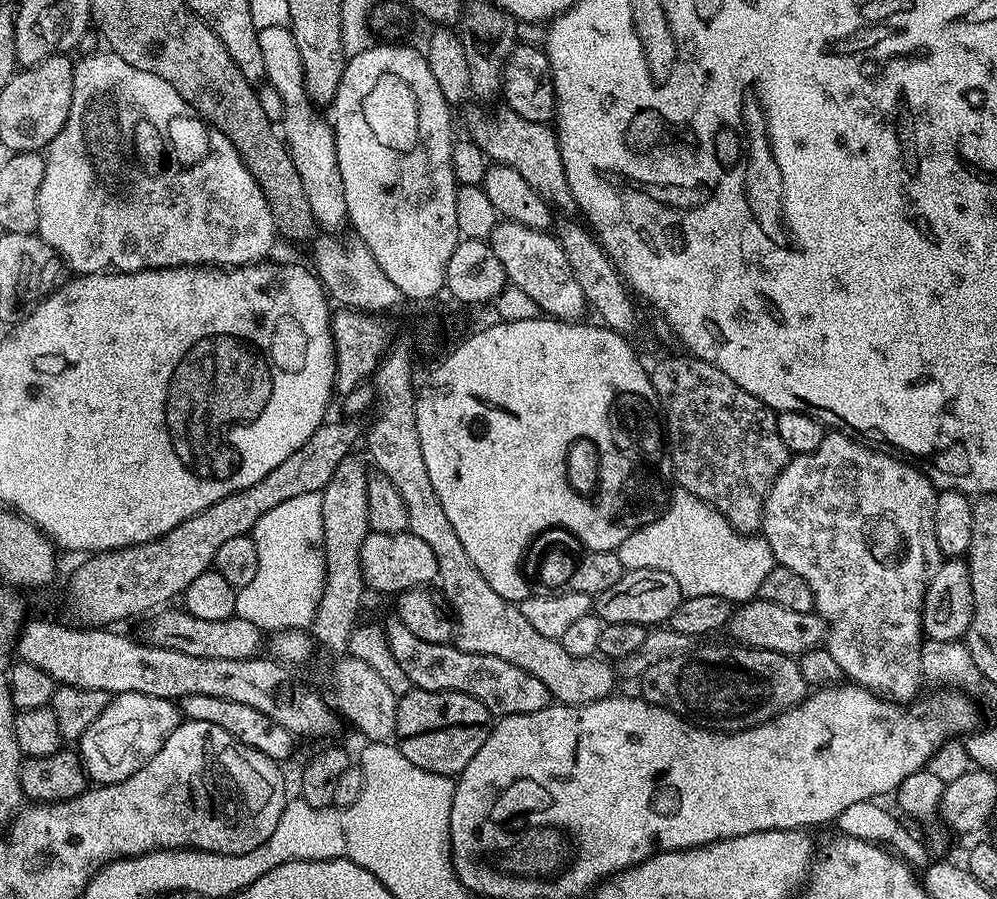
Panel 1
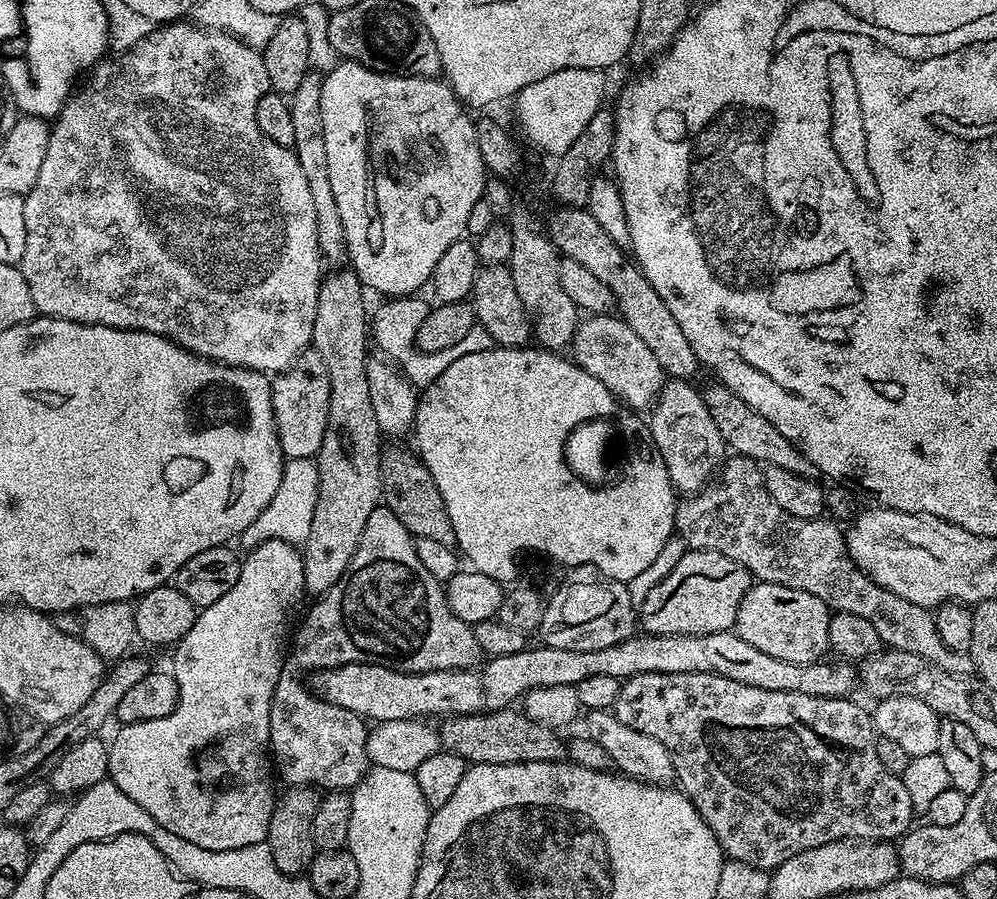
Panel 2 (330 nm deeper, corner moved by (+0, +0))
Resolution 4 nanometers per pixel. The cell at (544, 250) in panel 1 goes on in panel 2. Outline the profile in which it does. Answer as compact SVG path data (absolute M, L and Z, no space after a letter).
M592 314L581 319L573 334L570 356L580 367L594 374L594 378L609 388L628 410L651 409L666 383L666 373L658 366L658 358L650 354L646 342L642 342L642 338L616 314Z

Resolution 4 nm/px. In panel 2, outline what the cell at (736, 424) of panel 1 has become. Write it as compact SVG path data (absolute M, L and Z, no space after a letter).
M733 455L721 467L707 488L681 499L676 505L675 531L689 549L701 548L726 554L726 558L734 558L734 562L746 566L746 570L752 573L757 581L790 586L794 590L806 590L806 594L822 598L822 602L826 602L829 609L846 614L858 614L858 618L866 618L870 626L878 630L881 645L896 648L906 654L918 654L918 658L934 662L934 666L946 670L946 674L971 676L975 673L976 664L969 653L950 650L950 646L942 642L942 634L938 634L935 615L929 609L914 602L906 602L906 598L898 598L898 594L890 594L890 590L875 584L856 566L848 553L848 542L842 535L842 528L831 524L828 518L807 520L794 518L794 514L786 514L786 510L782 510L782 506L778 506L778 502L770 498L764 481L764 468L755 460Z

